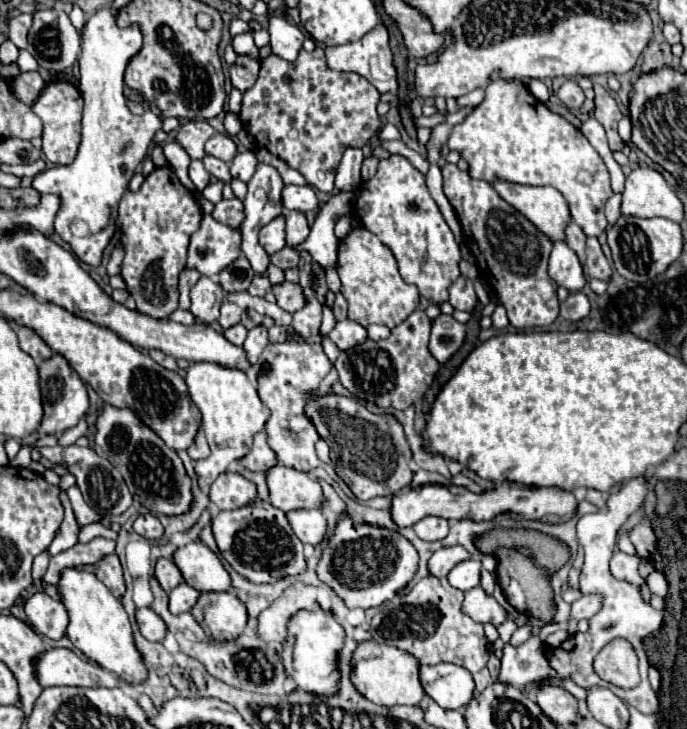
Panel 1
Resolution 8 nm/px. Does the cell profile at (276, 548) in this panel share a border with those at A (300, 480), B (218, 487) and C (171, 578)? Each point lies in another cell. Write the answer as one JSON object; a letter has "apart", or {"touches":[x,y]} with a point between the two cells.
{"A":{"touches":[278,508]},"B":{"touches":[236,507]},"C":"apart"}

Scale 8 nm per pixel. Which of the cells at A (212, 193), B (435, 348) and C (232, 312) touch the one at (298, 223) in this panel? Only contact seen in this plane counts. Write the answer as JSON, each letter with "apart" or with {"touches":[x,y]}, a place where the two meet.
{"A":"apart","B":"apart","C":"apart"}

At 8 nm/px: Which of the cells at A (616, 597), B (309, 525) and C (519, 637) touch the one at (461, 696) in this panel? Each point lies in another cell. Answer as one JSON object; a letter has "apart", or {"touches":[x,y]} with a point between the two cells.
{"A":"apart","B":"apart","C":"apart"}

